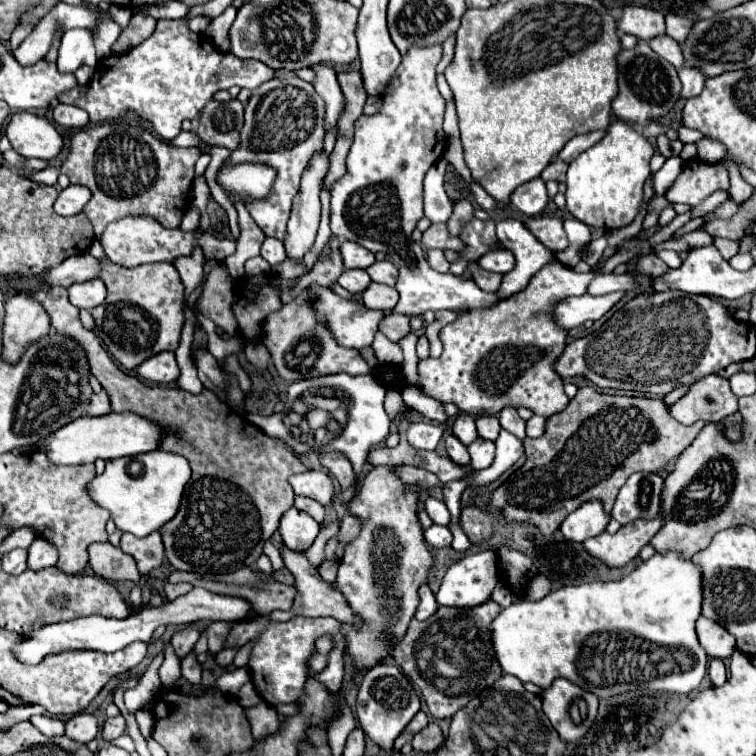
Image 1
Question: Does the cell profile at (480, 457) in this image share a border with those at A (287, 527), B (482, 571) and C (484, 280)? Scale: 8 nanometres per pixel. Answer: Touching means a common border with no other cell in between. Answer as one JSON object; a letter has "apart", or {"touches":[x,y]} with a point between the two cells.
{"A":"apart","B":"apart","C":"apart"}

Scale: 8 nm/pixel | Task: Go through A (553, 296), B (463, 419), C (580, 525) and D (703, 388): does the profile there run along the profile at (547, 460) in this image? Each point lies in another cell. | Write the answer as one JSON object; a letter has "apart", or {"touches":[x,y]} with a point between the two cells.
{"A":{"touches":[560,411]},"B":"apart","C":{"touches":[580,505]},"D":{"touches":[682,423]}}

